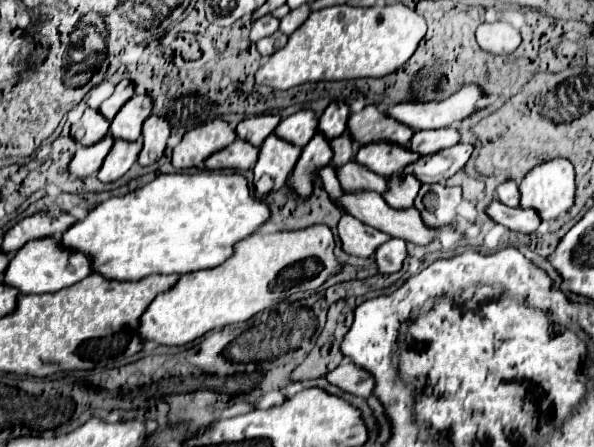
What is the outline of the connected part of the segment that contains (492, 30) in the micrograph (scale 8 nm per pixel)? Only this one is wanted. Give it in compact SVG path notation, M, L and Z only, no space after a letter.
M506 22L494 24L480 24L476 28L476 42L482 50L492 54L510 54L518 48L520 32Z

